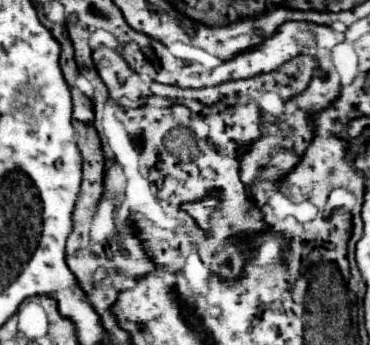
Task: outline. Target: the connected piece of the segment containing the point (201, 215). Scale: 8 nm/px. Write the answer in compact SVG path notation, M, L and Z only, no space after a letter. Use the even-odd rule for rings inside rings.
M212 193L212 195L208 195L208 197L204 197L202 201L184 203L182 209L188 211L188 213L196 219L196 223L198 223L202 229L208 231L208 219L210 219L210 213L214 211L216 203L218 203L218 193Z

